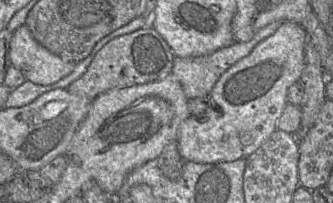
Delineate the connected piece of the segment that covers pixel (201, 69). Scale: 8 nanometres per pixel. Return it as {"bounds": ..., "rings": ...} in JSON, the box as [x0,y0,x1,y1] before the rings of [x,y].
{"bounds":[172,21,293,100],"rings":[[[275,21],[267,26],[265,26],[263,29],[261,29],[250,41],[248,42],[233,42],[231,45],[224,47],[220,50],[215,51],[212,54],[204,55],[204,56],[197,56],[197,57],[176,57],[173,61],[173,68],[172,68],[172,74],[173,76],[180,82],[183,91],[188,98],[188,100],[194,99],[194,98],[201,98],[201,97],[209,97],[215,84],[220,79],[220,77],[233,65],[235,65],[238,61],[241,59],[247,57],[252,50],[263,40],[268,38],[269,36],[273,35],[276,30],[283,24],[283,22],[293,22],[293,21]]]}

